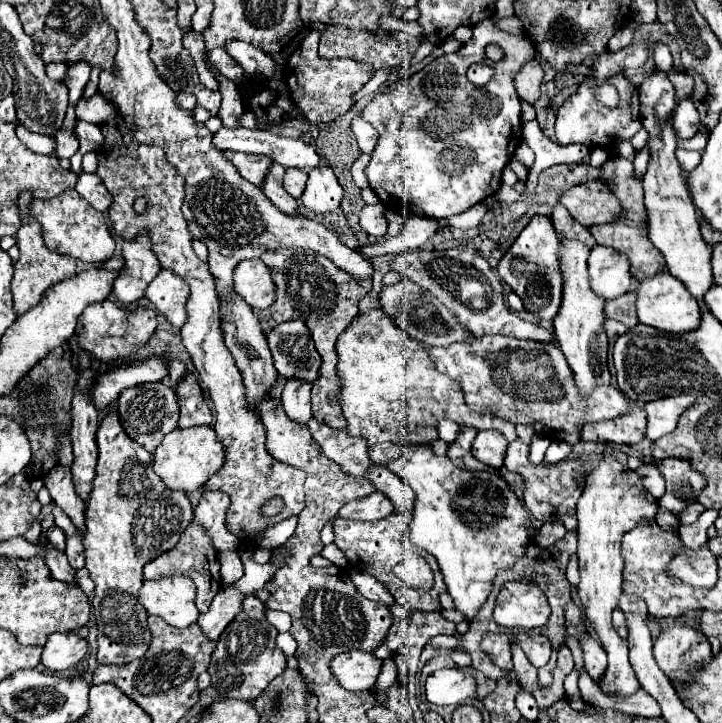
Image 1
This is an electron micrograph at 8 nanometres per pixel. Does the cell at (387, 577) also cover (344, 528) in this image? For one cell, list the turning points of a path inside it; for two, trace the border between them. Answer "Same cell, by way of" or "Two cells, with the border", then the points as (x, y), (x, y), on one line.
Same cell, by way of (366, 557)

